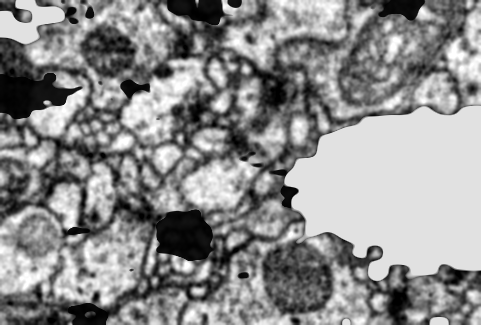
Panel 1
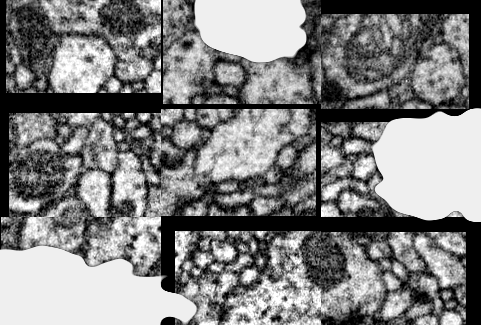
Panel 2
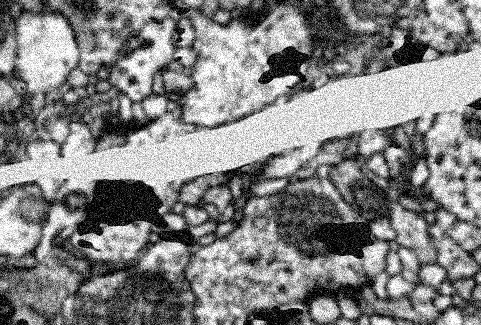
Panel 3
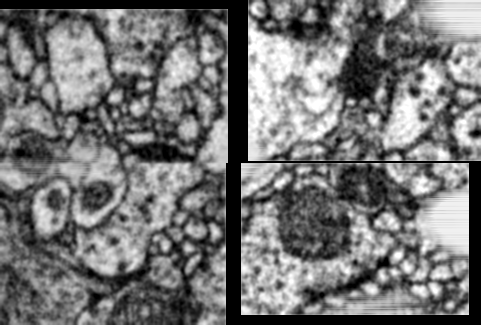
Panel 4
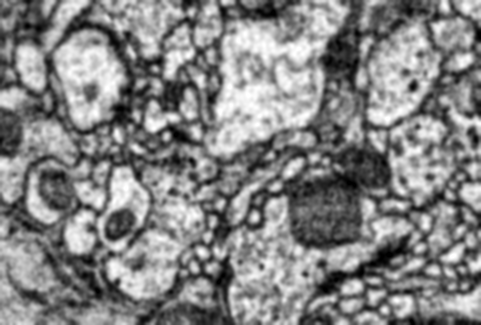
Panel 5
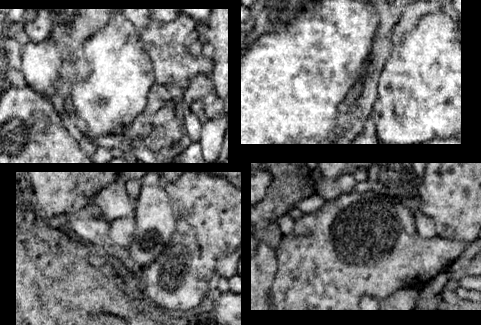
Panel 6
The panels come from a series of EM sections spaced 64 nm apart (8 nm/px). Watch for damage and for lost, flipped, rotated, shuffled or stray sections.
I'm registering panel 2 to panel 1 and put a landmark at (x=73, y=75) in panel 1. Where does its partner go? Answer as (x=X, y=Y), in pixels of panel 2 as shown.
(x=96, y=44)

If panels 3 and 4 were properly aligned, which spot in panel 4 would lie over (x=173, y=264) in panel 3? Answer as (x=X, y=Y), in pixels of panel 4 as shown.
(x=174, y=278)

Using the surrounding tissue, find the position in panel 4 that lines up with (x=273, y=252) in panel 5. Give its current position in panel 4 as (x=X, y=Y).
(x=258, y=257)

